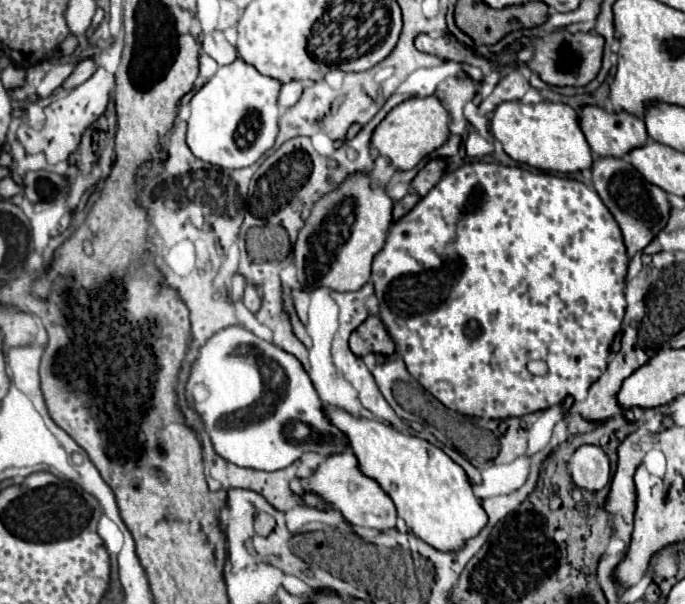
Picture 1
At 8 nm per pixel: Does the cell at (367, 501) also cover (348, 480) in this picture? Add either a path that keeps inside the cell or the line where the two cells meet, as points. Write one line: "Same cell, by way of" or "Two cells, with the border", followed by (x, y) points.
Same cell, by way of (366, 484)

